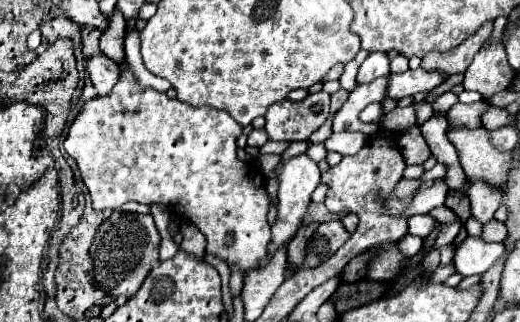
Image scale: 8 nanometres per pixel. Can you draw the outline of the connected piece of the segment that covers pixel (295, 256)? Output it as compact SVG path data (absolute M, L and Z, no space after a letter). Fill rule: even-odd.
M309 223L309 225L305 225L303 229L297 231L295 239L289 243L289 247L287 247L287 253L289 253L287 263L289 263L291 267L301 267L303 257L305 257L305 243L307 243L307 239L315 233L315 227L319 227L319 223Z

